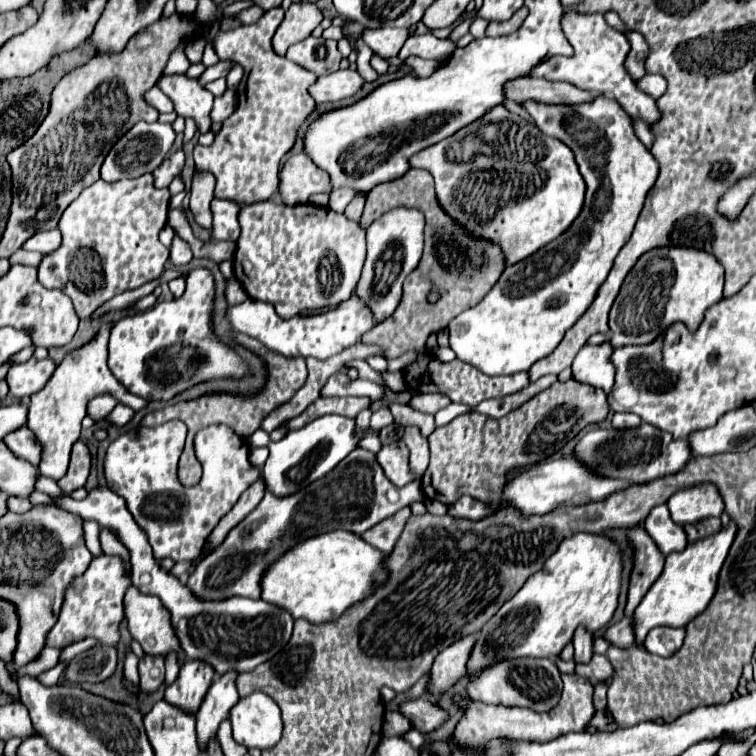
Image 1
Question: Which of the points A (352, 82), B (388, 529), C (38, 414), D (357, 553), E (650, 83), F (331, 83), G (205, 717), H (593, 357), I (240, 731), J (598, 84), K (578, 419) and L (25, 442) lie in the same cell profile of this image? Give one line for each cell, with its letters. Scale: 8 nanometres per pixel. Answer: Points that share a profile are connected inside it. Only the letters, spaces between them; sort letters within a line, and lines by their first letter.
A F
B
C
D
E
G
H
I
J
K
L

